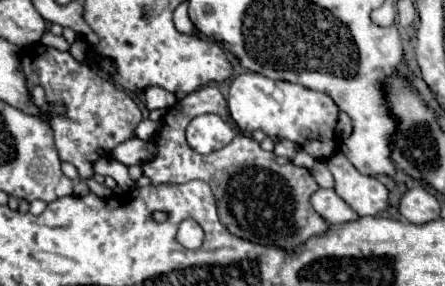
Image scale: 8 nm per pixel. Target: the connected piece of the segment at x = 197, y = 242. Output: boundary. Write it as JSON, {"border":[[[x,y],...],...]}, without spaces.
{"border":[[[184,220],[177,232],[177,241],[181,242],[185,248],[195,250],[202,246],[203,230],[194,220]]]}

